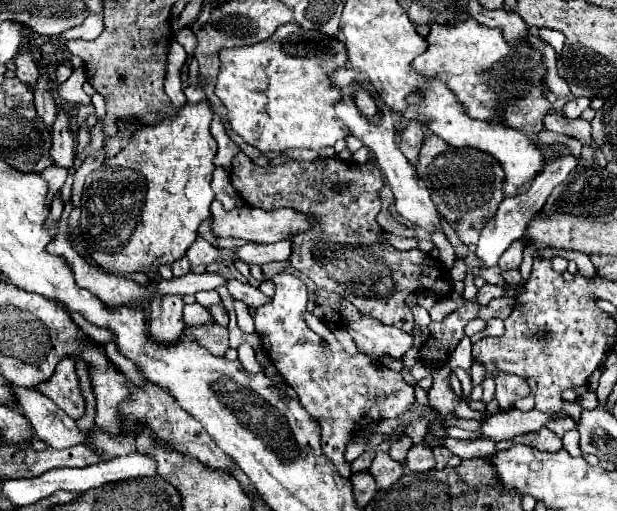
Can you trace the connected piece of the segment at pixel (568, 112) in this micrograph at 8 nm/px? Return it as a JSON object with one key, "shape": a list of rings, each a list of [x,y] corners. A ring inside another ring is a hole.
{"shape":[[[574,98],[570,100],[564,108],[562,108],[562,114],[566,118],[578,118],[582,114],[582,110],[586,110],[590,106],[590,100],[588,98]]]}

